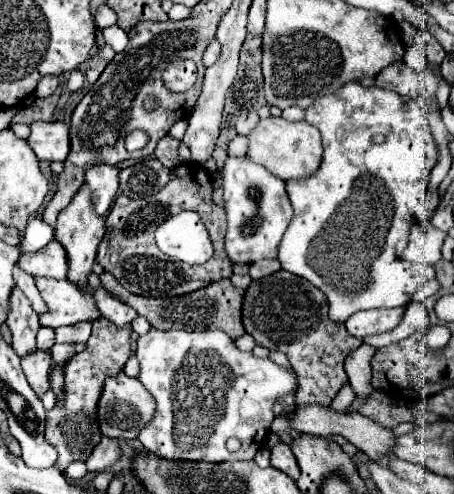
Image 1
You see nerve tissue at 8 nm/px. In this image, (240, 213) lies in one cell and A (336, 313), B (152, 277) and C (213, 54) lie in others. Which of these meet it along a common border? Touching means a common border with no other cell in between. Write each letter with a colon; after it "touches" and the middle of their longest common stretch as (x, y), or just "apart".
A: touches (291, 217)
B: touches (225, 236)
C: apart

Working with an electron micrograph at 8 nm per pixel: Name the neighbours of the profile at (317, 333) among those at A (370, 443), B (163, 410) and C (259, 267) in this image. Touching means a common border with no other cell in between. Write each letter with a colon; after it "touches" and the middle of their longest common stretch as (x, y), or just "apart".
A: touches (312, 405)
B: touches (296, 380)
C: touches (266, 275)

